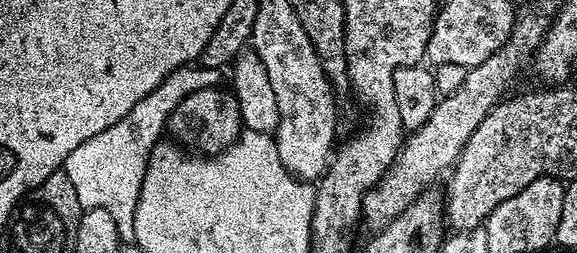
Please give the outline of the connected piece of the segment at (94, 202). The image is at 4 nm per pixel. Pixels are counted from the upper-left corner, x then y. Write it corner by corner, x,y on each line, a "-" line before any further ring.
195,63
183,65
157,83
144,98
133,103
127,115
117,119
103,131
97,131
93,139
85,139
85,143
81,143
81,147
77,147
77,151
73,151
69,159
65,159
62,168
77,191
81,207
84,210
109,211
120,230
133,230
135,208
141,183
145,179
147,160
151,158
151,150
160,140
159,135
161,131
164,132
169,116
174,112
175,106
193,92
218,86
219,76
221,73
218,69
202,68

